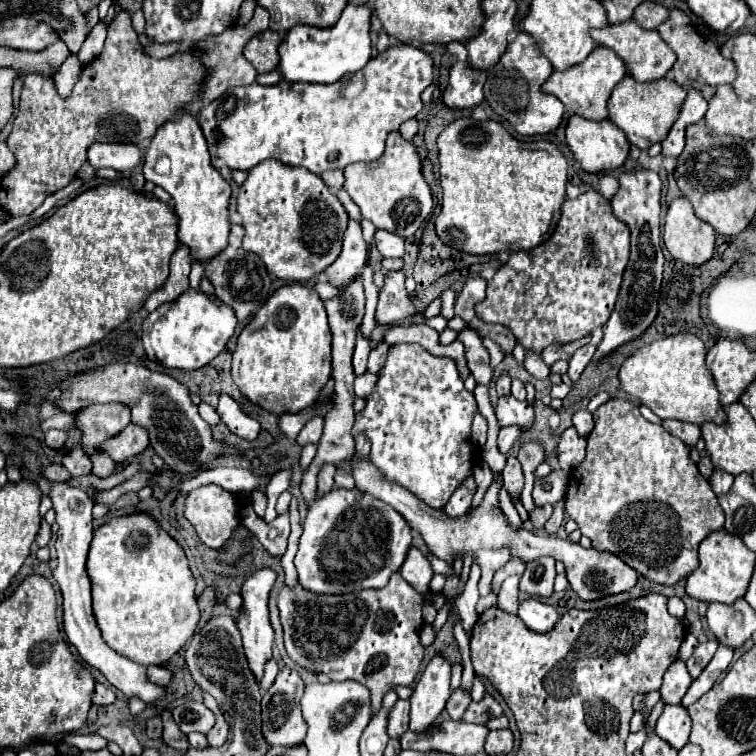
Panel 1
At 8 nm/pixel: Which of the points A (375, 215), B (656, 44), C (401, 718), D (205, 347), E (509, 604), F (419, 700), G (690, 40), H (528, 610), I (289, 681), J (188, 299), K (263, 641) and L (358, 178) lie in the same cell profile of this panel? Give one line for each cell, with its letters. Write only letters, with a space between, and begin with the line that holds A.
A L
B
C
D J
E
F
G
H
I
K

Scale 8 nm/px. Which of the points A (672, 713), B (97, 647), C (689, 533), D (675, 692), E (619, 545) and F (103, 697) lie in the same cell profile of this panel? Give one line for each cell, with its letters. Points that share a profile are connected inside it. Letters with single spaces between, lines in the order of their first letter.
A
B
C E
D
F

